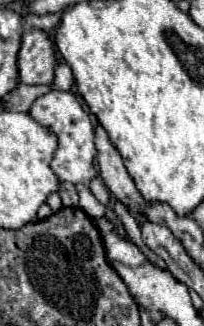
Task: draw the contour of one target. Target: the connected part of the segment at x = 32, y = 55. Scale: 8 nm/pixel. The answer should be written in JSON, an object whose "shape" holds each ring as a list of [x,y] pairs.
{"shape":[[[25,30],[19,48],[19,82],[53,84],[55,48],[51,38],[41,30]]]}

